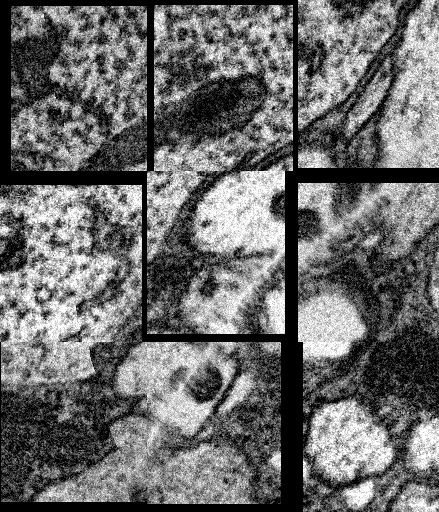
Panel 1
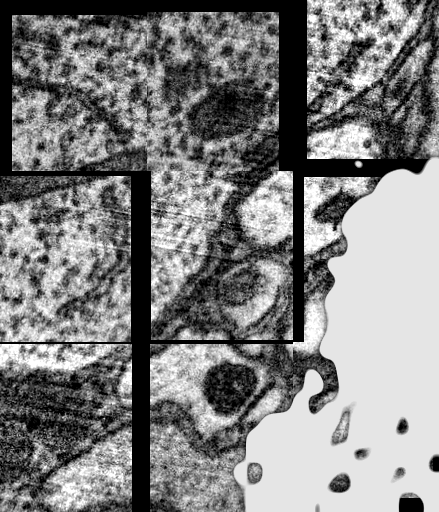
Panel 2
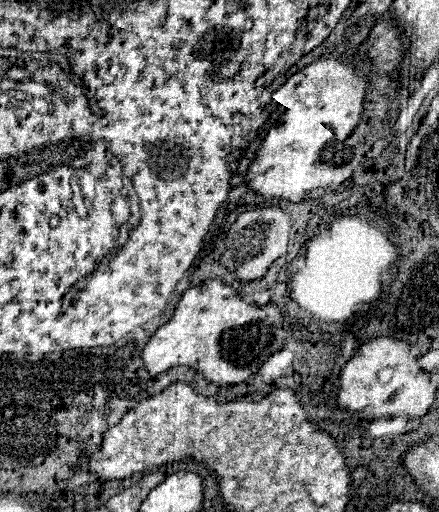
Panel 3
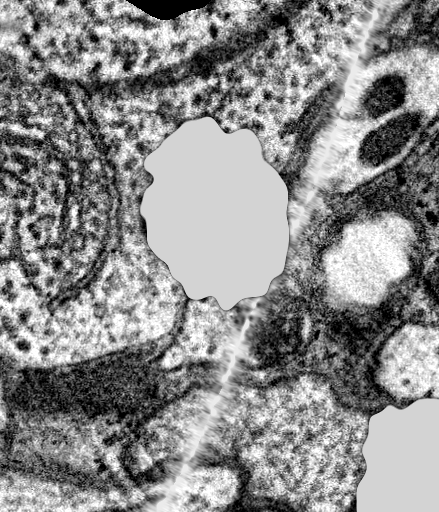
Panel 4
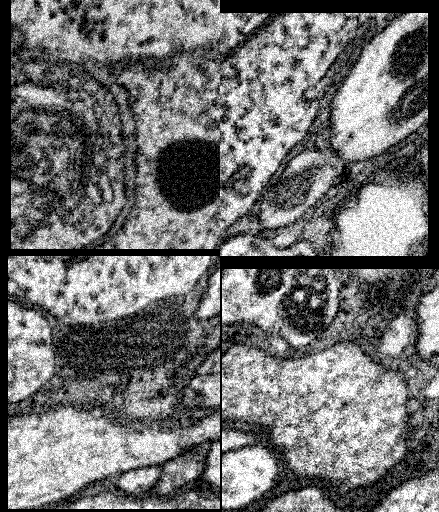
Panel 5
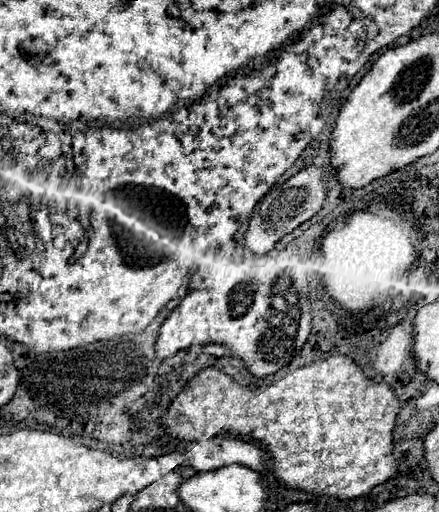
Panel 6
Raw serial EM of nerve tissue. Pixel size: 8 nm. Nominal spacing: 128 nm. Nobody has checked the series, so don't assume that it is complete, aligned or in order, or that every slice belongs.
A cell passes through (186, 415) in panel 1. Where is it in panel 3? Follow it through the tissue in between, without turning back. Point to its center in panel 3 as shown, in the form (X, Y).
(214, 330)

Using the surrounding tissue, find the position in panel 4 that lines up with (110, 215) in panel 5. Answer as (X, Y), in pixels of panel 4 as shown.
(80, 258)

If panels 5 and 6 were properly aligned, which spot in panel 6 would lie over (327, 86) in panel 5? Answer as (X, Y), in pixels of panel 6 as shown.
(308, 125)

